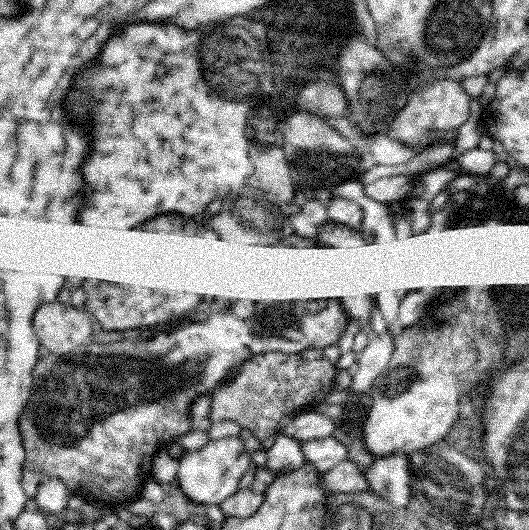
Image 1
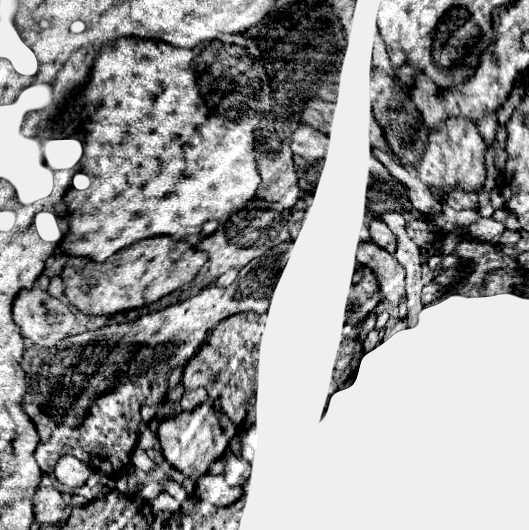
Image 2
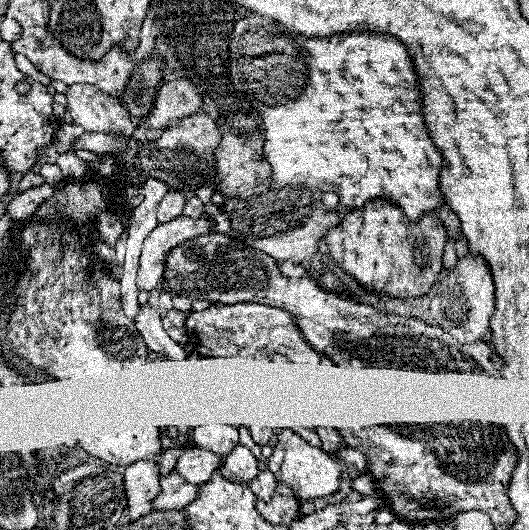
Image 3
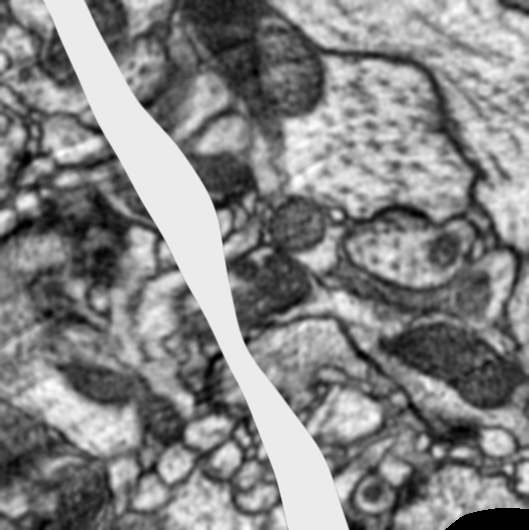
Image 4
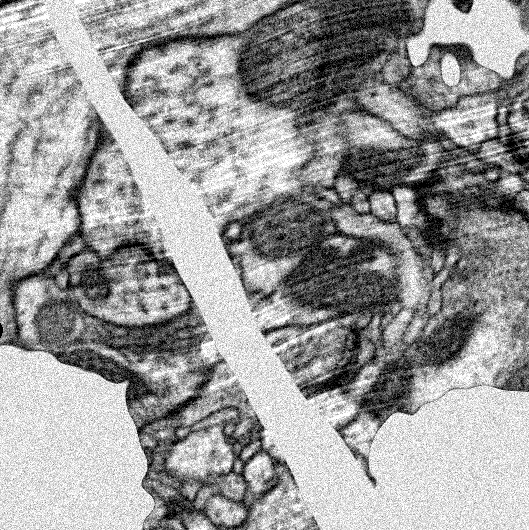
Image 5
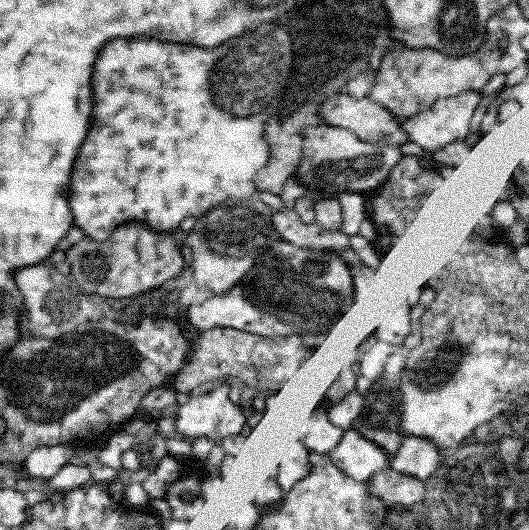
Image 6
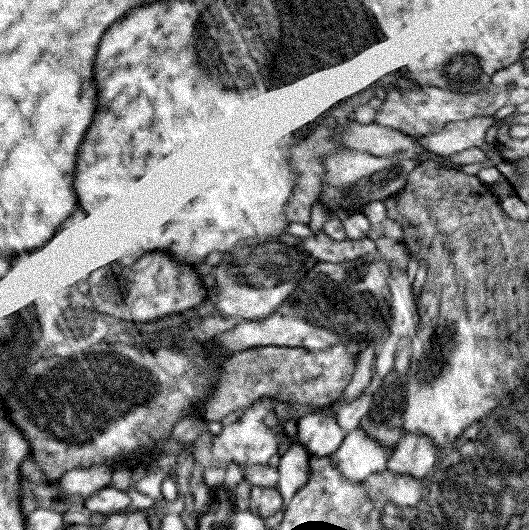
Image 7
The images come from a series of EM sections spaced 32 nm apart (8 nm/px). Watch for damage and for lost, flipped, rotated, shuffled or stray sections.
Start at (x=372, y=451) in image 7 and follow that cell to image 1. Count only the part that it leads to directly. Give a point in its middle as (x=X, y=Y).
(x=326, y=453)

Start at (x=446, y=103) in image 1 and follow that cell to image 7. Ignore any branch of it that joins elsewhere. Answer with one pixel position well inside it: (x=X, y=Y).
(x=464, y=135)

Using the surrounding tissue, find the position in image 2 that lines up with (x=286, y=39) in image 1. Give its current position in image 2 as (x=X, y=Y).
(x=276, y=58)

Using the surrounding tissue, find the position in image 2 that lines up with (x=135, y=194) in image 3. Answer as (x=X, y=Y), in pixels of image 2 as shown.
(x=417, y=234)

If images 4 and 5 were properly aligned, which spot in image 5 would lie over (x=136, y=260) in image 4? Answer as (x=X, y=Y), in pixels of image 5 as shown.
(x=412, y=220)

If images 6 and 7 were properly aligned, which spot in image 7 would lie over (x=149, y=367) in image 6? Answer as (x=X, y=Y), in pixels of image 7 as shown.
(x=175, y=396)

